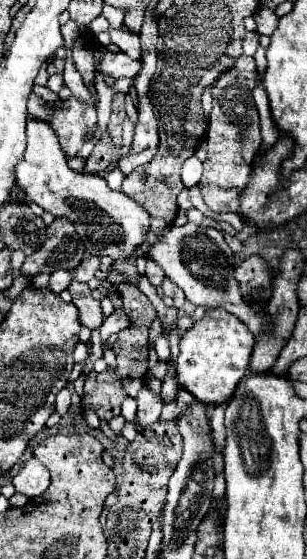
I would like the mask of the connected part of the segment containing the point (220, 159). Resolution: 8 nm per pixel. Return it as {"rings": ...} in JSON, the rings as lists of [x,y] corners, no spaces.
{"rings":[[[239,56],[235,66],[225,70],[213,86],[213,110],[209,114],[207,132],[207,160],[203,162],[205,172],[199,182],[203,200],[213,212],[237,212],[237,194],[249,182],[249,166],[253,156],[261,148],[261,126],[259,112],[253,102],[253,88],[257,82],[257,68],[251,56]]]}

